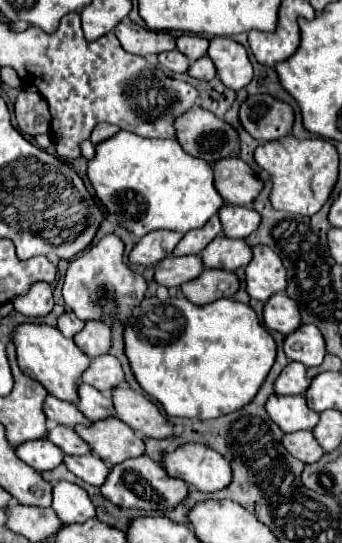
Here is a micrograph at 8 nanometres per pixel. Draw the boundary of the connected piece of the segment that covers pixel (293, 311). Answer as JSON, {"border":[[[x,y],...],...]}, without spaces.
{"border":[[[285,293],[273,295],[267,303],[265,303],[265,313],[263,313],[265,325],[273,331],[279,331],[283,335],[289,335],[293,331],[299,329],[301,325],[301,315],[299,315],[299,307],[297,303],[287,297]]]}

